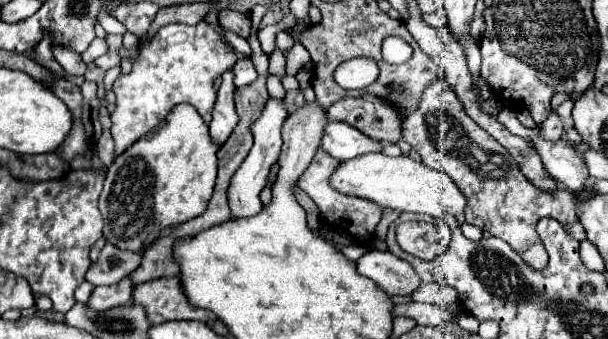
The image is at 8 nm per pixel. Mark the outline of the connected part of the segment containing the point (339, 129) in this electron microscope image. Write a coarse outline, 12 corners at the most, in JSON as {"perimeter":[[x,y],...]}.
{"perimeter":[[331,121],[319,149],[339,161],[369,151],[381,143],[363,137],[347,123]]}

